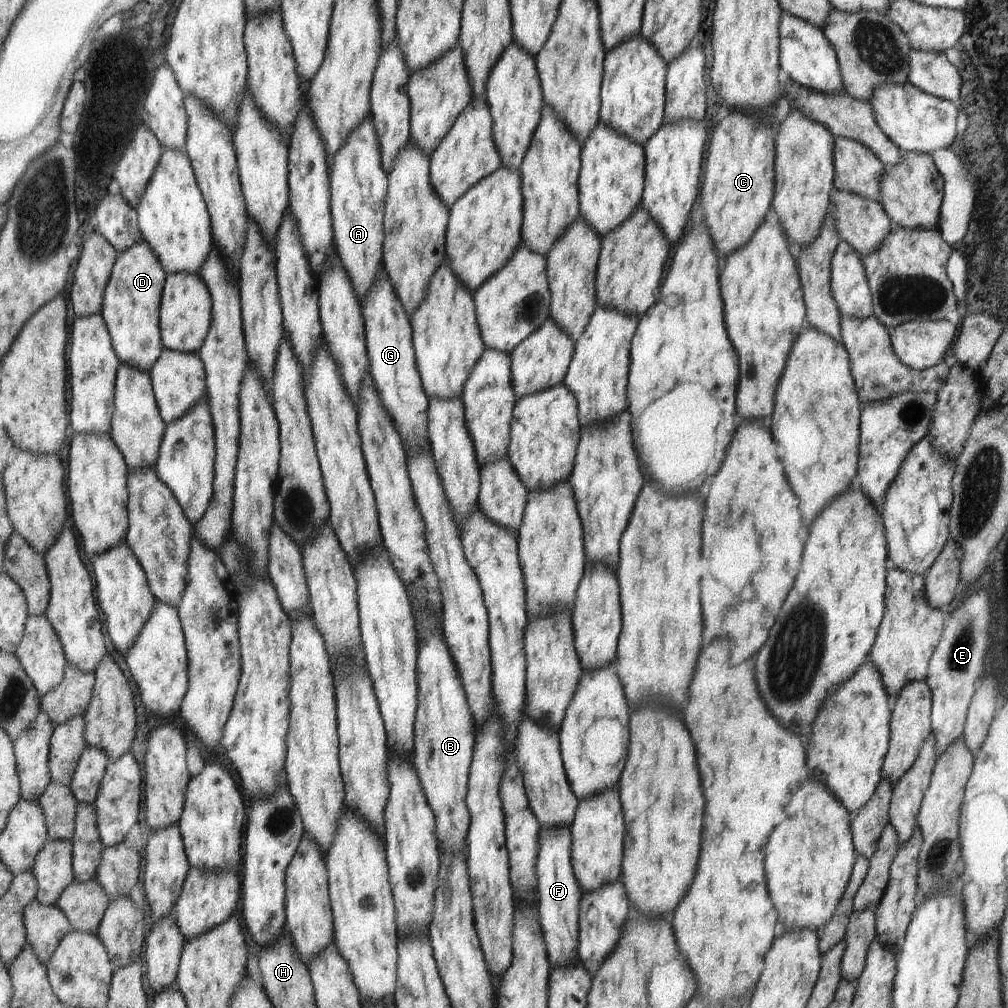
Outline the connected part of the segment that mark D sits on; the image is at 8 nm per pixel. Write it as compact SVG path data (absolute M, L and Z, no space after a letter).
M143 239L137 242L135 246L119 252L118 263L115 264L110 284L107 286L102 316L107 322L107 328L110 329L111 338L113 338L115 352L119 354L121 366L127 362L129 366L141 368L145 372L150 372L155 367L155 362L163 353L162 329L160 328L160 312L162 311L163 288L166 287L167 270L163 268L163 262L155 254L151 244Z

